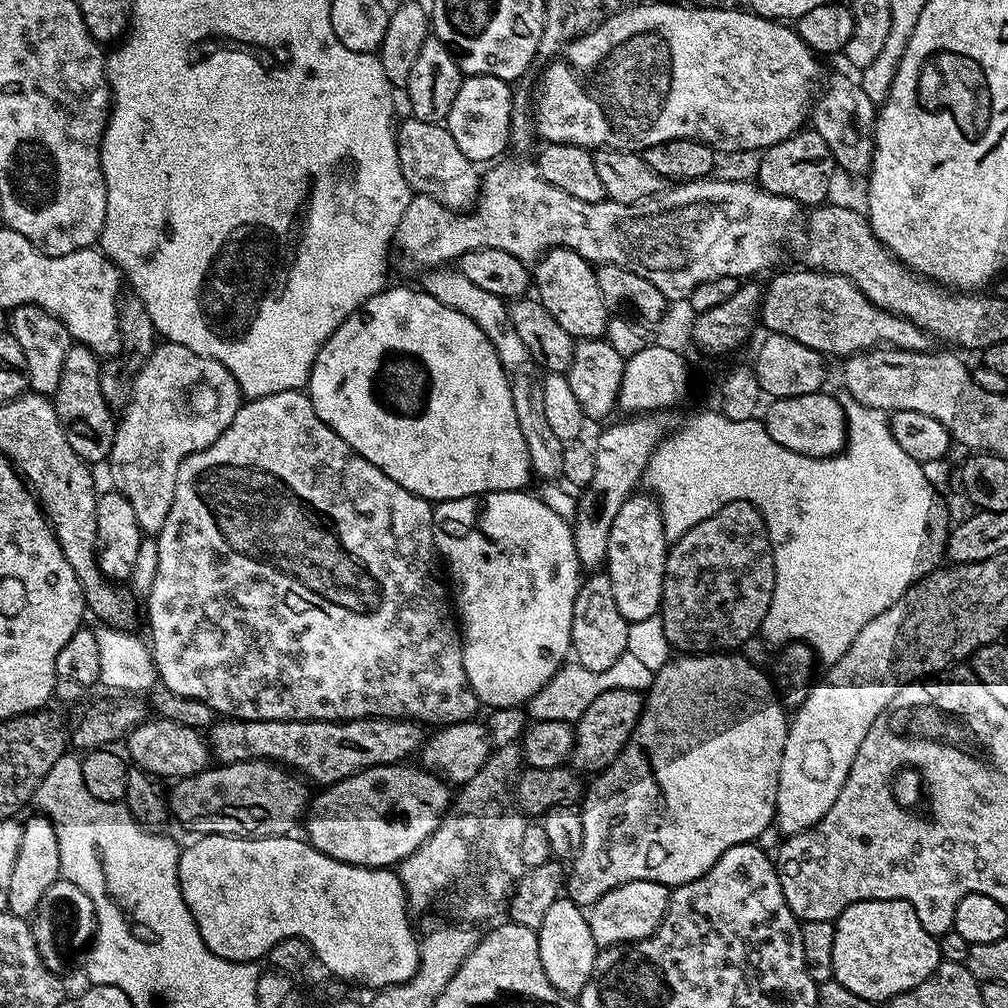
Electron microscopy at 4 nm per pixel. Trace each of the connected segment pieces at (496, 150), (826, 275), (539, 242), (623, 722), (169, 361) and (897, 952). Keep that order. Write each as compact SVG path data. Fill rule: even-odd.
M465 75L461 79L454 106L450 106L446 127L454 142L458 142L458 150L462 150L462 154L466 154L473 164L484 166L499 161L507 153L504 151L509 151L513 91L513 85L502 78Z
M800 266L797 272L779 272L775 273L777 276L768 285L763 285L762 295L758 301L759 323L767 327L772 334L794 338L794 342L802 342L802 346L810 346L810 350L828 358L847 358L856 352L867 352L881 346L911 352L929 351L928 333L914 326L914 322L874 306L874 302L870 302L870 298L866 298L866 294L862 294L862 290L858 290L858 286L854 286L854 282L850 282L848 278L829 272L817 272L807 266Z
M508 159L493 163L487 169L489 172L483 173L480 195L476 197L471 210L453 210L429 196L413 195L402 213L402 222L398 222L394 237L394 248L395 251L400 251L401 262L413 264L419 270L432 270L445 262L459 261L463 252L479 248L506 250L506 254L514 254L514 258L532 262L551 248L569 248L593 266L622 266L646 278L646 282L662 290L669 302L676 302L683 301L692 293L694 286L700 286L702 282L723 276L752 278L755 277L752 276L755 272L764 272L772 267L775 269L775 264L784 256L787 240L796 236L796 219L800 212L802 216L801 205L795 200L770 194L759 183L747 184L744 180L716 180L717 178L680 182L633 204L614 202L607 198L591 204L582 202L582 198L570 198L570 194L558 190L558 186L550 186L550 182L542 178L531 159Z
M612 689L598 695L598 698L586 707L579 720L575 721L576 741L570 757L571 767L584 774L599 774L610 767L614 758L618 758L618 754L623 750L634 726L638 726L638 718L643 709L644 696L634 690Z
M157 343L146 362L132 377L132 390L116 420L116 437L112 453L106 461L106 469L112 475L111 487L121 492L134 510L141 533L158 534L170 514L174 502L176 471L187 456L210 446L230 426L234 414L242 403L238 382L222 362L194 354L181 344Z
M860 900L834 923L834 979L858 998L887 1002L930 978L940 964L937 937L924 929L905 900Z

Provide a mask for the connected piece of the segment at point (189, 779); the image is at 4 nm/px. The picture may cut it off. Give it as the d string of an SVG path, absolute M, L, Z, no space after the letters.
M267 760L209 766L203 772L177 779L173 784L176 785L166 792L169 813L184 824L205 824L208 827L205 829L215 830L222 836L287 836L299 820L301 823L310 804L309 785L289 769Z

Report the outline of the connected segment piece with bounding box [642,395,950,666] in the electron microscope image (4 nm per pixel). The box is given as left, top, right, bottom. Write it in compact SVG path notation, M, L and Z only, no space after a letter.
M849 395L843 397L842 403L844 405L844 419L848 426L848 438L844 451L838 452L834 456L807 456L806 454L791 452L786 450L786 446L782 446L778 442L774 442L774 438L770 438L770 434L759 419L731 421L730 418L724 417L719 410L713 410L713 412L700 412L697 416L690 417L673 436L672 433L665 435L660 445L652 452L650 462L642 477L643 487L644 485L648 487L649 489L645 489L659 503L660 516L664 519L664 539L669 542L682 538L682 534L686 534L686 530L698 526L698 522L710 518L710 514L722 510L724 504L729 504L735 500L750 502L760 511L768 527L768 537L772 543L776 581L772 591L770 610L762 622L759 635L765 636L770 643L776 644L775 646L783 646L793 642L808 644L812 647L815 659L819 663L821 660L824 666L836 664L838 658L842 658L842 654L846 654L846 650L850 650L850 646L854 642L854 638L858 638L862 626L866 626L866 622L870 622L870 618L878 618L878 614L882 614L882 610L894 606L894 602L898 602L898 598L902 598L902 594L906 594L908 587L920 579L922 575L920 567L923 564L925 573L936 571L938 565L945 559L950 531L948 508L944 505L939 490L932 485L931 478L924 473L927 472L925 465L910 458L910 454L906 454L906 450L902 450L902 446L898 446L898 442L895 441L894 434L888 425L889 413L879 412L876 408L860 404L853 396Z

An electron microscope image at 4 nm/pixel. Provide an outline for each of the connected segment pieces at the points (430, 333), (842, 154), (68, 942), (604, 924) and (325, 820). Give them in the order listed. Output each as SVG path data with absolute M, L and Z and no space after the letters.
M388 286L375 292L357 312L347 316L342 326L338 326L338 330L334 330L334 334L330 334L328 341L320 347L306 385L318 418L322 418L322 422L326 422L326 426L330 426L330 430L334 430L338 438L342 438L353 450L362 454L362 458L378 466L382 474L394 478L398 486L418 494L423 500L439 502L467 496L483 496L485 492L519 492L527 489L528 476L533 475L533 470L526 450L526 438L522 438L522 430L518 430L509 373L502 366L490 338L482 334L480 327L469 316L458 310L450 310L450 306L438 302L438 298L434 298L429 292L416 288Z
M836 74L830 80L830 88L811 105L810 126L825 139L826 146L829 146L836 165L842 172L863 177L872 166L877 115L877 105L870 102L870 94L862 90L859 81L844 74Z
M55 880L50 890L42 894L42 902L38 902L36 911L30 917L30 923L38 954L51 972L65 974L71 968L81 967L94 939L96 911L88 895L83 888L77 886L75 880Z
M645 880L626 882L602 894L602 898L591 904L586 912L590 934L594 934L594 942L598 946L628 944L632 940L641 940L654 934L668 909L669 895L669 885Z
M380 764L327 785L324 793L311 801L306 816L308 843L338 862L367 868L399 865L434 834L450 807L450 788L441 777L420 766L404 767L408 766Z

